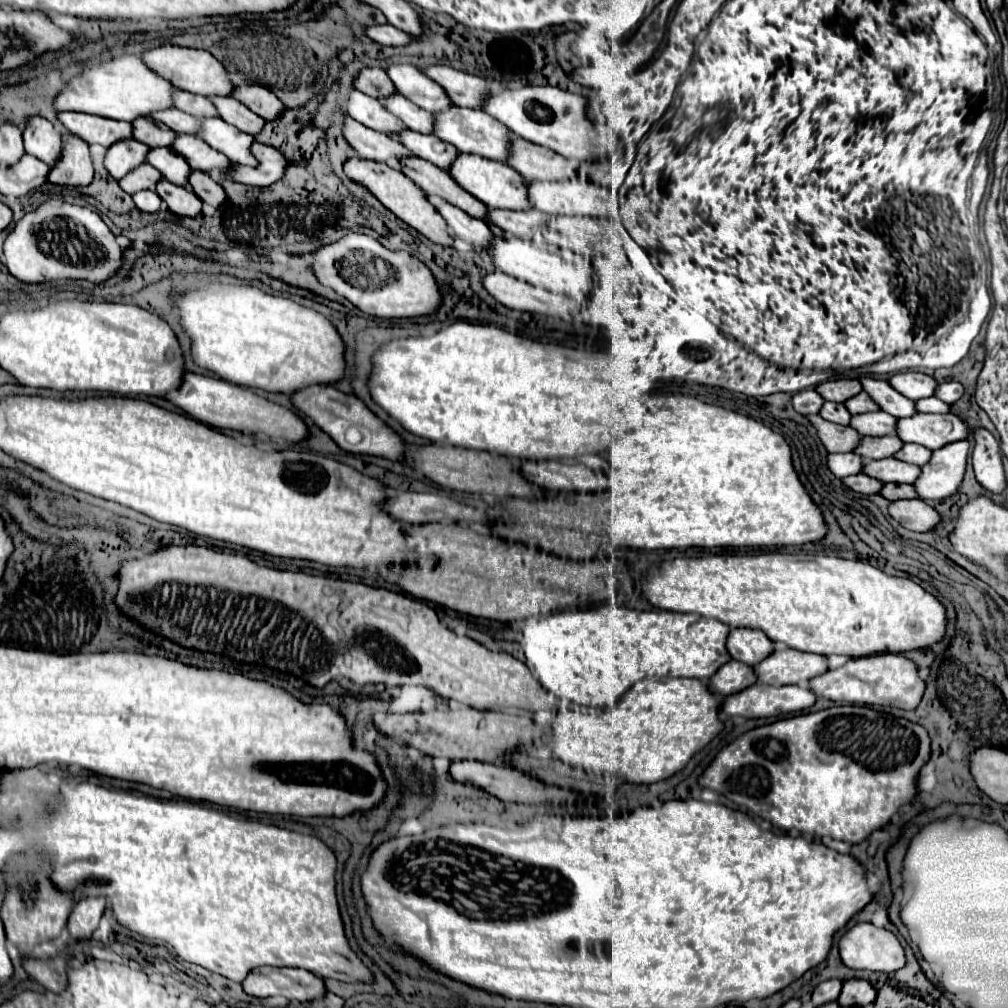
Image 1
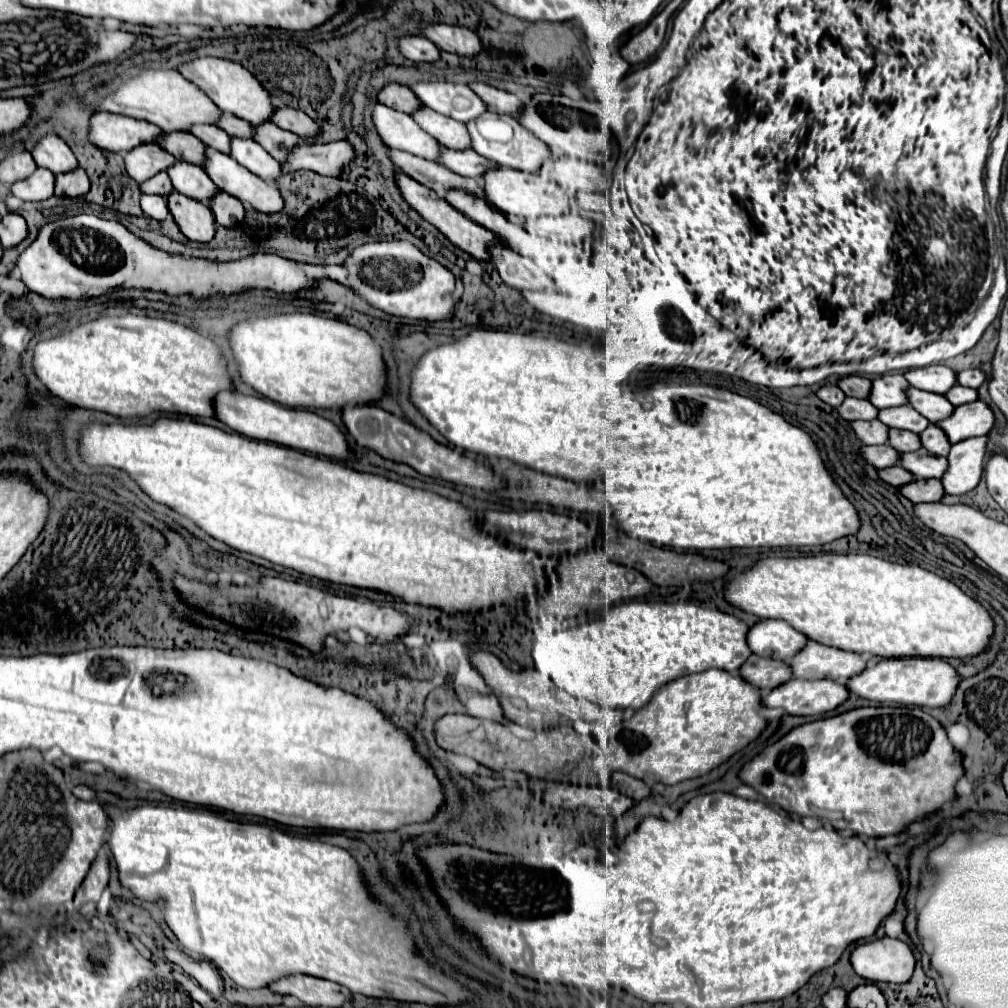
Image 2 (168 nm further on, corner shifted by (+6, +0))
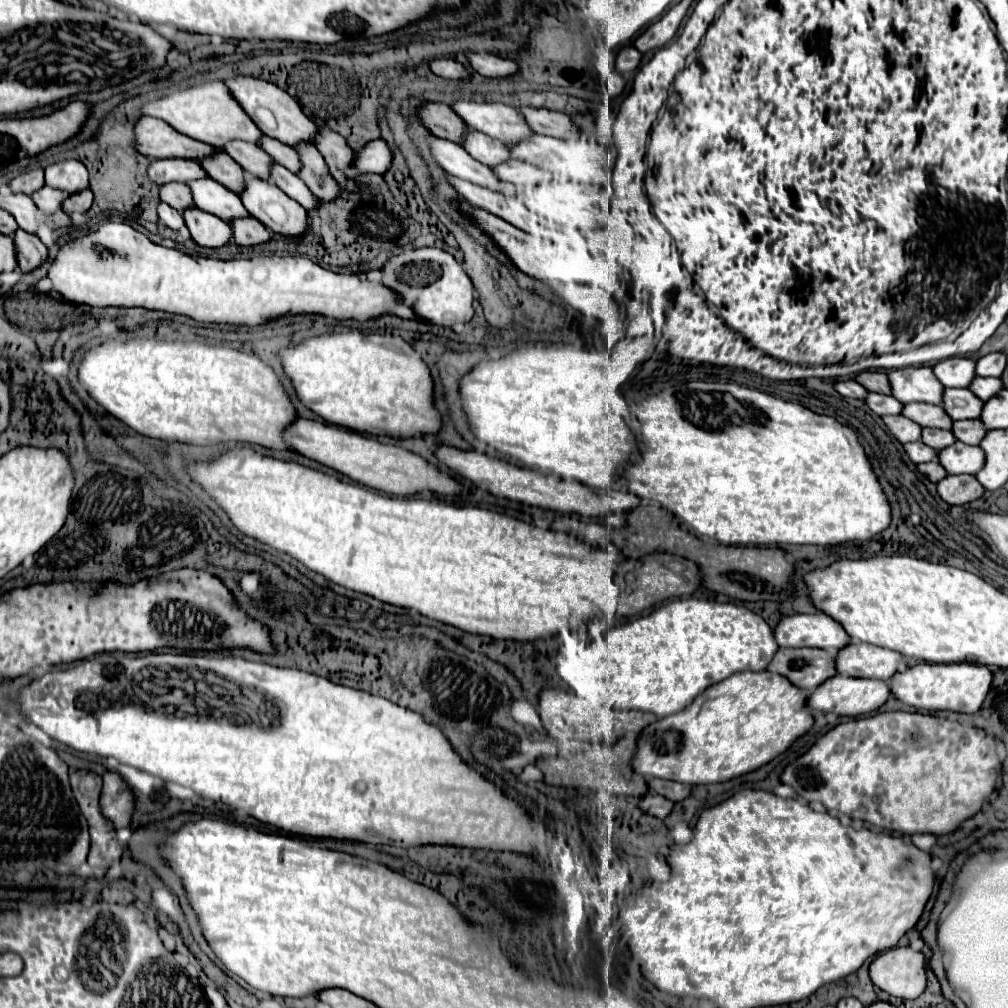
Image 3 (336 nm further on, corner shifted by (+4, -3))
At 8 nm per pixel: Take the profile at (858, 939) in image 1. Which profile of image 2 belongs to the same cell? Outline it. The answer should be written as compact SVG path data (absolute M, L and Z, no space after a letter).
M892 937L858 945L850 953L850 963L860 977L870 981L904 983L914 971L912 949L904 941Z

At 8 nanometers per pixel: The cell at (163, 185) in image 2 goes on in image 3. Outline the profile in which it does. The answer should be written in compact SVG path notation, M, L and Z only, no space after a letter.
M170 182L170 184L164 184L160 188L160 198L162 202L170 204L172 208L184 212L186 208L192 208L194 206L194 200L190 196L190 186L188 184L182 184L182 182Z

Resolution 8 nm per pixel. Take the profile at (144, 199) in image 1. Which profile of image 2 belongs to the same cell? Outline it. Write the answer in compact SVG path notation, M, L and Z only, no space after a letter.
M142 195L140 207L146 217L152 217L156 221L164 221L170 215L170 211L166 207L166 199L160 195Z

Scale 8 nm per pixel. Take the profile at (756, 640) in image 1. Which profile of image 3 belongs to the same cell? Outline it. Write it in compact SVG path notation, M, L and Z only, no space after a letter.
M796 614L786 616L774 628L776 642L782 648L800 648L800 646L814 646L836 650L844 648L850 642L846 630L836 620L830 620L826 614Z

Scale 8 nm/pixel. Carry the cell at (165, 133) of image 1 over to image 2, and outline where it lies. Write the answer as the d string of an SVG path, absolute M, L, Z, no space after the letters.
M176 131L176 133L164 133L164 137L160 137L160 141L156 141L162 149L166 149L168 153L172 153L176 159L200 165L202 163L202 155L206 151L206 145L202 145L200 139L196 139L194 135L190 135L188 131Z

